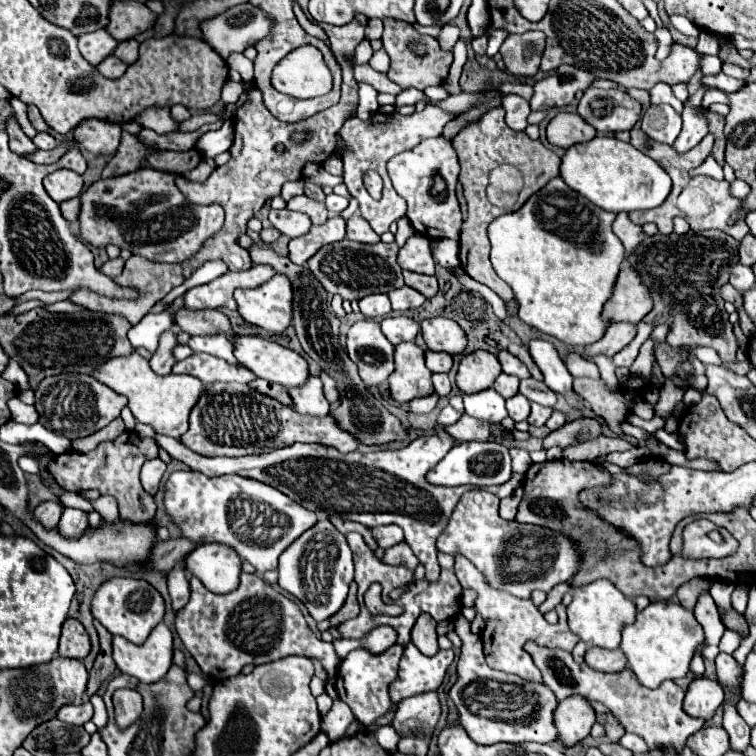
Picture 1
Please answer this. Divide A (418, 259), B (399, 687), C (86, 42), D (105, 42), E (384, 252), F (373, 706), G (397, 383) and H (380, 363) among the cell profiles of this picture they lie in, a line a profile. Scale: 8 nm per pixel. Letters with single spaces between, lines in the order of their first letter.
A
B
C D
E
F
G
H

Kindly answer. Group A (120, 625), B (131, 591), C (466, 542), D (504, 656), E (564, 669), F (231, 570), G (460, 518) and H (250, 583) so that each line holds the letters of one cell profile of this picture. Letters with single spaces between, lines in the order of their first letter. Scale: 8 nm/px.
A B
C G
D
E
F
H

